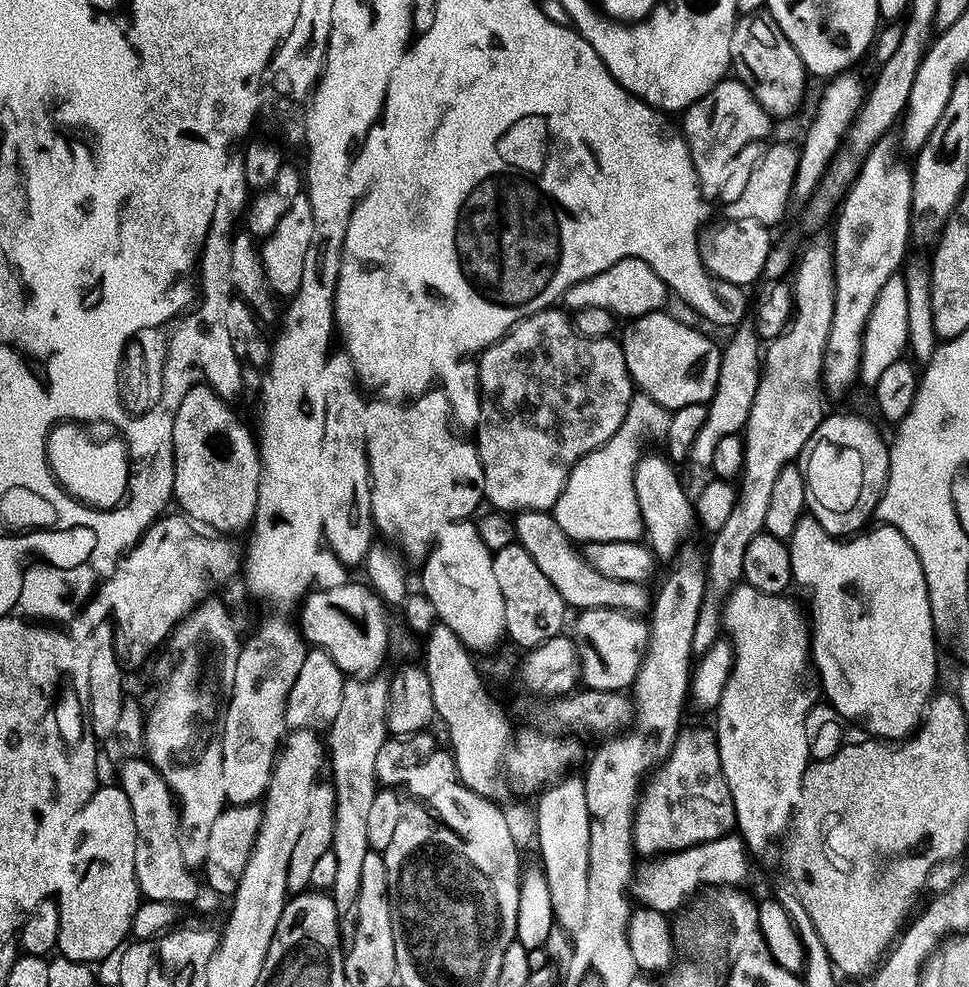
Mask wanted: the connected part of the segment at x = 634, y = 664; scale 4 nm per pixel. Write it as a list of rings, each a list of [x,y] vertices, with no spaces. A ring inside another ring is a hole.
[[[585,608],[572,624],[570,639],[576,645],[576,659],[580,662],[580,680],[585,689],[593,692],[620,692],[627,689],[638,674],[640,663],[644,661],[644,651],[648,648],[649,625],[643,619],[627,612],[609,608]]]

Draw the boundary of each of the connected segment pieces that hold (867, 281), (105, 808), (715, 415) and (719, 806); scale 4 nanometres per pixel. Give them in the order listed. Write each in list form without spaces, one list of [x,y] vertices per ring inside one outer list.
[[[885,138],[870,149],[868,155],[864,157],[859,172],[856,174],[855,180],[852,181],[847,189],[846,195],[843,197],[842,203],[838,208],[836,220],[836,240],[834,239],[834,267],[836,270],[836,289],[834,290],[834,318],[830,326],[830,334],[826,342],[826,350],[824,351],[824,370],[822,373],[822,384],[825,389],[829,388],[832,392],[844,392],[852,383],[857,383],[860,375],[860,359],[862,358],[862,342],[864,341],[864,327],[870,318],[870,310],[874,310],[874,302],[878,298],[878,290],[882,290],[882,286],[886,286],[886,282],[890,277],[897,275],[901,271],[900,263],[904,260],[904,255],[908,252],[908,244],[910,245],[910,233],[912,231],[912,172],[904,168],[892,168],[896,164],[896,148],[890,142],[891,139]]]
[[[119,786],[97,787],[90,802],[86,802],[82,820],[85,820],[84,832],[90,839],[108,840],[108,853],[101,858],[92,884],[78,889],[76,896],[59,897],[60,925],[56,948],[59,955],[74,962],[95,965],[104,960],[106,954],[117,951],[125,943],[124,939],[129,939],[132,919],[142,897],[140,887],[132,875],[132,851],[136,849],[136,831],[134,818],[130,814],[130,802],[123,790]]]
[[[737,327],[728,340],[730,347],[744,348],[744,360],[725,359],[721,363],[716,392],[707,403],[706,425],[698,432],[698,438],[692,447],[691,463],[696,463],[700,468],[707,469],[711,465],[714,446],[719,440],[743,433],[750,418],[750,406],[754,406],[754,394],[758,394],[758,386],[762,379],[762,340],[757,335],[755,327],[744,327]]]
[[[681,727],[666,755],[652,781],[643,785],[632,818],[635,851],[650,856],[646,858],[718,840],[736,828],[736,807],[722,772],[715,731]]]

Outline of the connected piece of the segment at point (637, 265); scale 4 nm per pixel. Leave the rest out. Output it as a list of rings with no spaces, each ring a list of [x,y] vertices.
[[[626,258],[614,262],[614,266],[610,266],[610,270],[602,270],[602,274],[594,274],[590,278],[570,286],[564,291],[562,304],[568,310],[598,306],[610,310],[617,318],[623,318],[623,316],[635,318],[661,311],[667,300],[670,300],[670,293],[668,287],[662,282],[662,278],[658,278],[658,274],[650,266],[646,266],[646,262],[642,262],[638,258]]]

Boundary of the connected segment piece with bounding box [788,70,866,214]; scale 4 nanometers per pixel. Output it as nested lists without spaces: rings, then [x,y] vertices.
[[[852,70],[842,72],[825,83],[828,85],[825,86],[824,93],[816,104],[816,118],[804,136],[804,148],[799,149],[800,162],[796,171],[796,181],[792,187],[792,198],[788,201],[789,213],[803,213],[809,200],[816,195],[834,157],[842,148],[848,129],[852,126],[852,119],[856,117],[860,105],[864,102],[866,84],[863,84],[854,73]]]

